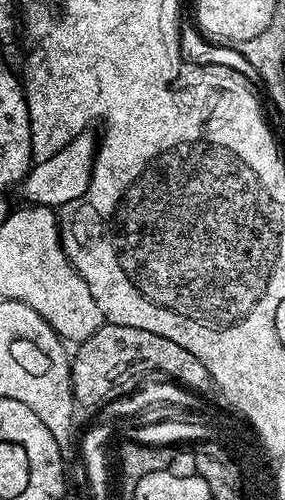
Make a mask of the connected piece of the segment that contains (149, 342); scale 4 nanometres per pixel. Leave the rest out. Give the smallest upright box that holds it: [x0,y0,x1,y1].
[70,323,213,409]

